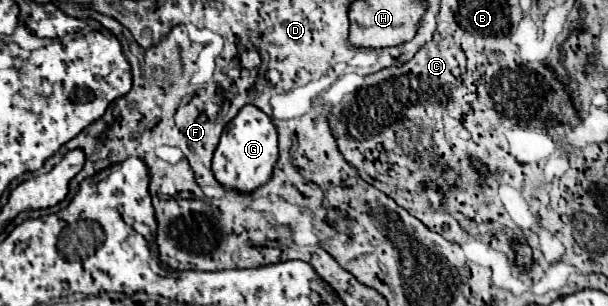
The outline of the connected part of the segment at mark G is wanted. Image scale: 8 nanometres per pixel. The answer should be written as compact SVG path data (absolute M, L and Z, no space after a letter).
M248 104L224 128L220 144L214 150L212 172L224 188L236 190L240 194L250 194L256 188L264 186L272 178L272 170L274 170L276 160L278 160L278 134L276 134L276 128L274 128L272 120L262 110Z

